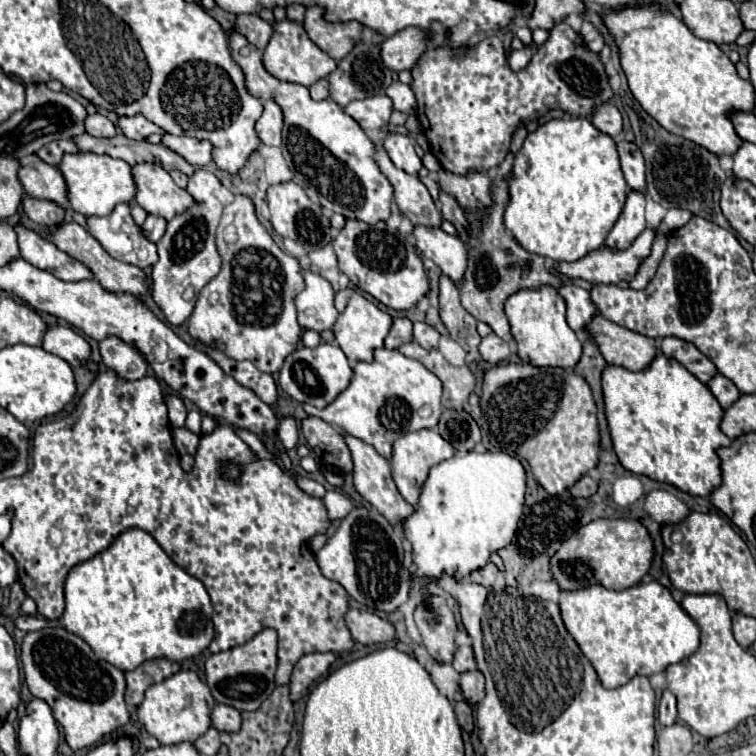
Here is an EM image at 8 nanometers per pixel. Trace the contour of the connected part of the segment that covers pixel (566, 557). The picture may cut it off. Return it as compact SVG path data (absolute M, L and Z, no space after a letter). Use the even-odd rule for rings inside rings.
M597 518L561 544L559 552L551 558L551 572L561 590L579 590L593 584L601 584L609 590L625 590L649 574L653 556L653 538L639 520Z

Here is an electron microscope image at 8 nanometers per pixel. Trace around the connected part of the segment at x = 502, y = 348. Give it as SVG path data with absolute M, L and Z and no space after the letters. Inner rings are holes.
M489 334L489 336L483 338L483 342L479 346L479 352L481 352L481 358L485 362L499 364L499 362L503 362L503 360L509 358L511 346L503 338L499 338L497 334Z

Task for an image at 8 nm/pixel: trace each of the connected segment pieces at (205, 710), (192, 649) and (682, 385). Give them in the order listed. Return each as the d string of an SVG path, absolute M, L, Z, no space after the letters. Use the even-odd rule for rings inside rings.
M181 670L159 684L147 688L143 702L137 708L139 722L143 728L155 736L161 744L179 744L179 742L195 742L207 728L211 726L211 708L215 700L209 694L209 688L199 680L193 670ZM207 690L207 698L205 698Z
M129 528L121 532L109 548L71 568L65 580L65 612L59 620L47 622L42 616L23 614L15 620L15 626L23 632L41 630L47 626L63 626L69 632L81 636L101 660L107 660L109 664L127 672L151 658L163 656L181 662L203 652L213 640L211 612L213 606L203 582L179 568L153 540L153 536L139 528Z
M657 352L647 368L649 370L643 372L631 372L619 366L607 366L601 374L613 450L621 466L635 474L673 484L693 496L709 496L721 484L721 468L715 450L731 444L719 428L723 408L711 390L675 358ZM655 376L661 376L661 380Z

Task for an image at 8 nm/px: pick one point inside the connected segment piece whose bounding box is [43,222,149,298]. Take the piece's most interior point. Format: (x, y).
(70, 237)

